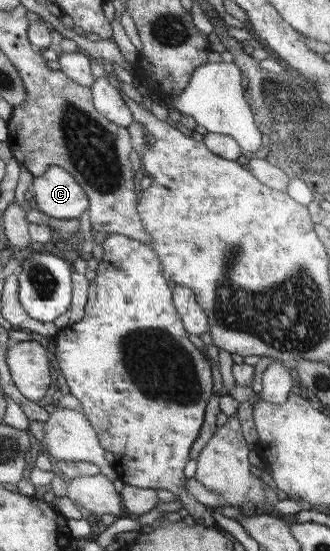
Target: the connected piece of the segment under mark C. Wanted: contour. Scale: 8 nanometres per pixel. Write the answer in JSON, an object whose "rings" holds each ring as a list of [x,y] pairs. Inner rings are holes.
{"rings":[[[59,166],[50,167],[41,177],[33,179],[29,196],[34,206],[57,219],[77,219],[90,206],[90,197],[84,187],[70,171]]]}

